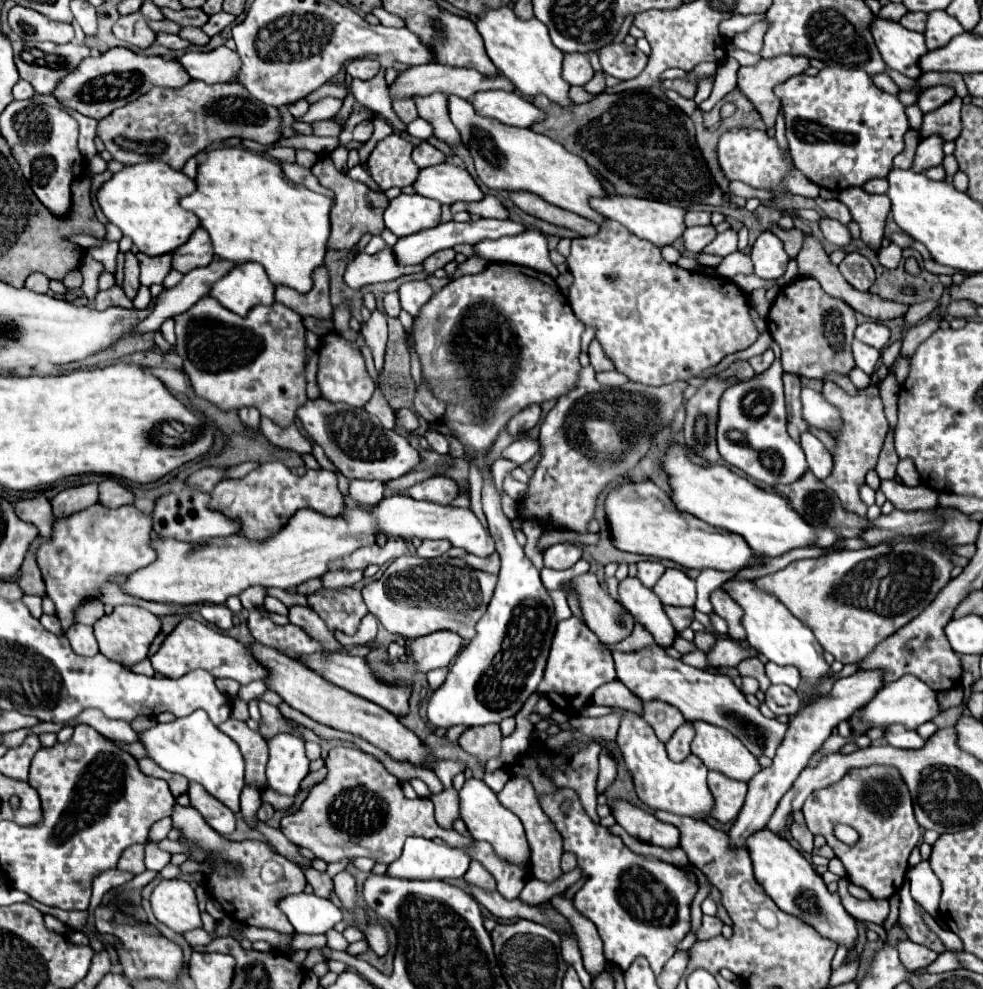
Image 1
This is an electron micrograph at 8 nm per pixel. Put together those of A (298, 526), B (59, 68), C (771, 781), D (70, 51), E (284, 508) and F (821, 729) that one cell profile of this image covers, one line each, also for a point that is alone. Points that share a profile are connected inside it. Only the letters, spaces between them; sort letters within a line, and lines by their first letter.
A
B D
C F
E

